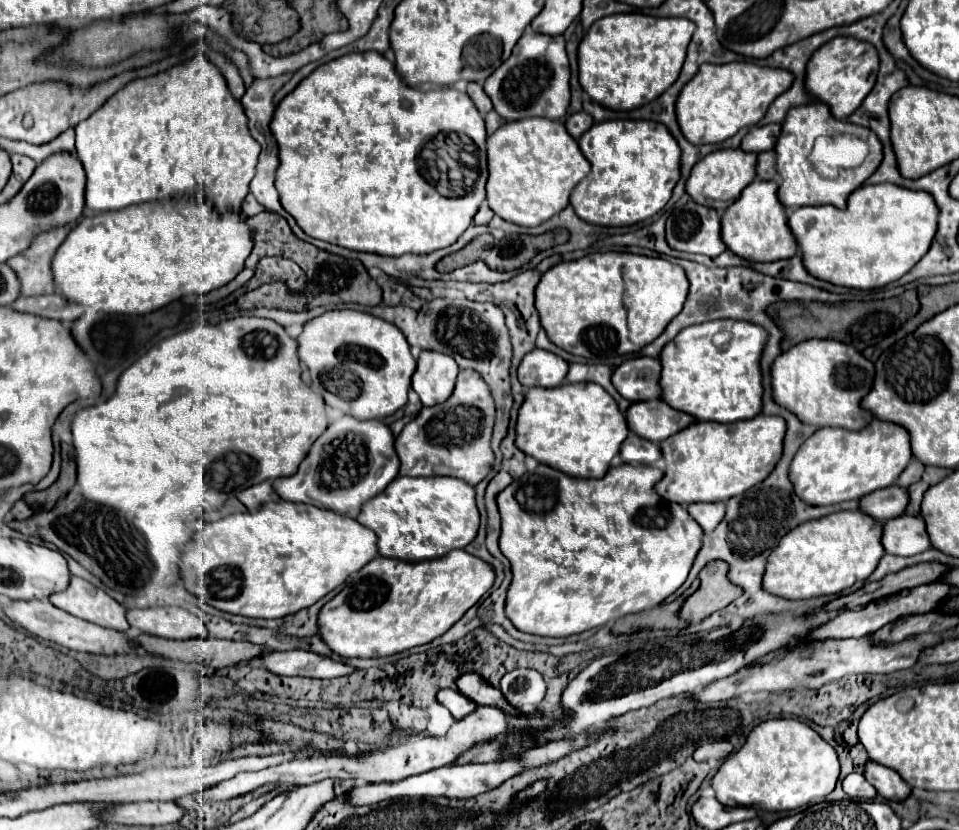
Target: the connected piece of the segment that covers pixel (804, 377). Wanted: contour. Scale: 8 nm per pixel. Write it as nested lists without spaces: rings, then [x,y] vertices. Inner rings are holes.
[[[808,339],[792,349],[780,353],[770,369],[772,377],[772,399],[794,413],[800,423],[812,425],[812,427],[842,427],[848,431],[860,431],[864,429],[864,409],[860,409],[862,397],[870,391],[874,381],[874,365],[858,355],[854,347],[846,347],[844,343],[834,343],[830,339]]]

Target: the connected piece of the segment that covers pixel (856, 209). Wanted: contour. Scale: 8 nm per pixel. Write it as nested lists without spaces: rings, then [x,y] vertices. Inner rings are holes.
[[[890,183],[862,185],[848,199],[846,209],[832,205],[800,207],[788,217],[804,269],[832,285],[876,289],[898,281],[930,249],[938,227],[938,207],[926,191],[910,191]]]

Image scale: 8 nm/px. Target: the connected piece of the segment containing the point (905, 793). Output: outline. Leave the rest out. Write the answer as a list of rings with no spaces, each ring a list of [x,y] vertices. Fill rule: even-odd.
[[[868,761],[864,775],[876,787],[876,791],[888,801],[904,801],[912,793],[910,785],[894,769],[884,767],[880,763]]]

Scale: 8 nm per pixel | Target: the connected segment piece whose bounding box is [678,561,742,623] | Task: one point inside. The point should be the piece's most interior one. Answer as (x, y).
(715, 592)

